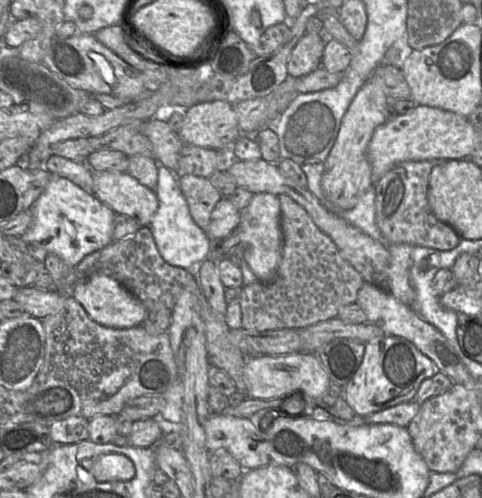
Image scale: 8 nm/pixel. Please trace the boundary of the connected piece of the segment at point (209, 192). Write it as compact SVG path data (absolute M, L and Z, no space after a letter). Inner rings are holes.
M179 174L178 179L192 219L202 230L206 230L213 209L223 196L209 178Z

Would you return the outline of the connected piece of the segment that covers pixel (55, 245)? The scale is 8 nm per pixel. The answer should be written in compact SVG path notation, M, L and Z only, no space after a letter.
M53 176L32 205L32 212L33 221L20 238L36 259L44 261L47 253L54 253L75 268L86 255L114 241L115 212L67 178Z

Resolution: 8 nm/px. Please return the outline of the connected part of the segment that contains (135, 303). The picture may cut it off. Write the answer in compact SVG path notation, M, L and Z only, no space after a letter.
M92 275L78 279L69 295L77 300L95 322L110 328L124 329L141 325L146 317L143 303L126 287L106 275Z

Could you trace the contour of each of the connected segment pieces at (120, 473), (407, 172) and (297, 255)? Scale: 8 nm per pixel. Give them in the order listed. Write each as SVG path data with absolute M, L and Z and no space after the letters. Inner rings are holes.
M110 453L93 459L92 473L99 482L127 481L134 477L135 468L128 457Z
M427 159L404 161L393 166L376 183L376 224L383 236L391 243L409 244L450 251L461 237L449 225L438 220L428 204L428 182L432 169L447 160Z
M286 194L279 195L283 236L281 261L277 275L270 282L257 281L242 286L238 297L241 307L241 328L252 331L301 329L337 317L340 308L356 303L364 280L345 260L331 238L314 223L307 211Z

